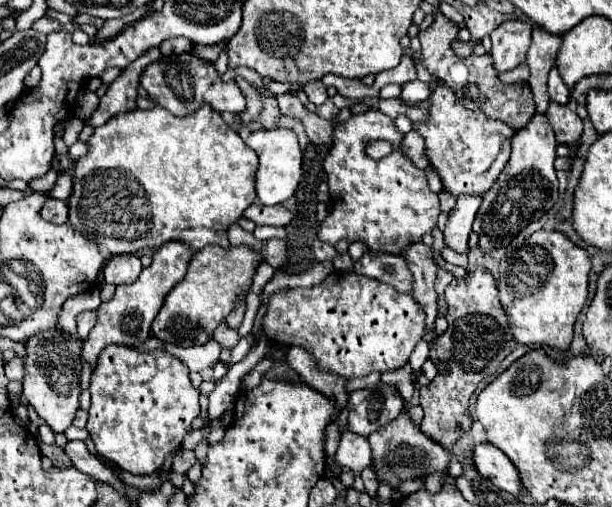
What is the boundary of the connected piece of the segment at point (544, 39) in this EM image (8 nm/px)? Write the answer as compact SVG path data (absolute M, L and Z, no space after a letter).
M536 26L532 30L532 44L530 44L526 62L530 66L528 84L532 88L538 112L546 110L550 104L546 78L548 78L548 72L552 70L554 62L556 62L556 54L558 54L560 46L562 46L562 36L552 34L540 26Z

